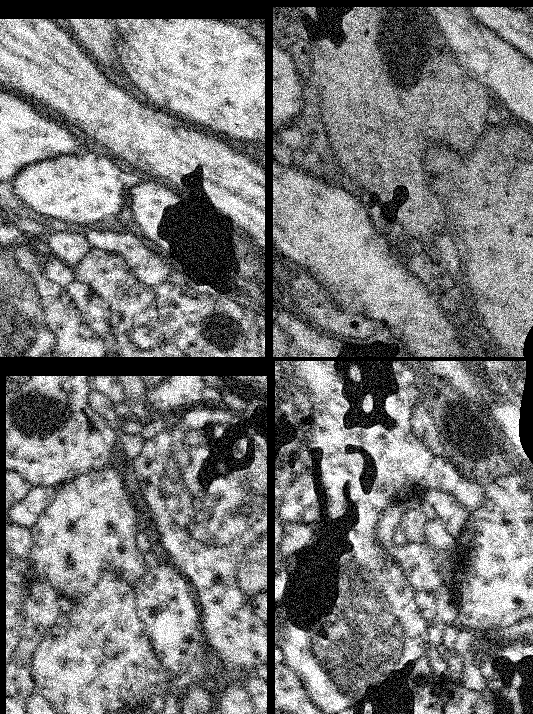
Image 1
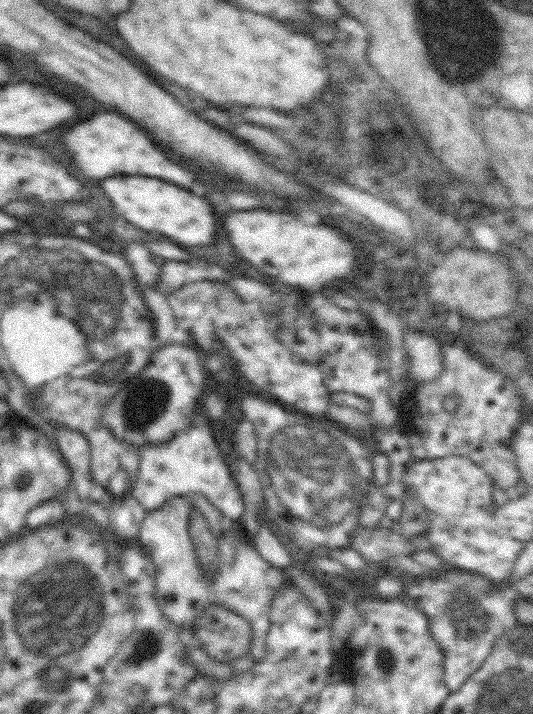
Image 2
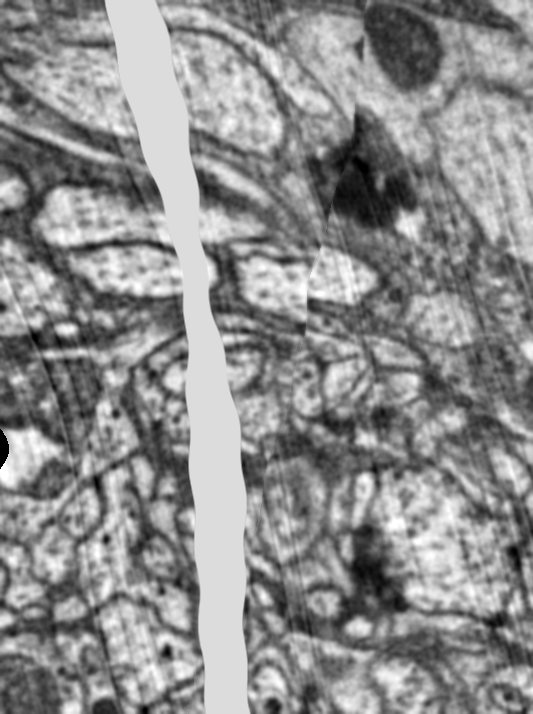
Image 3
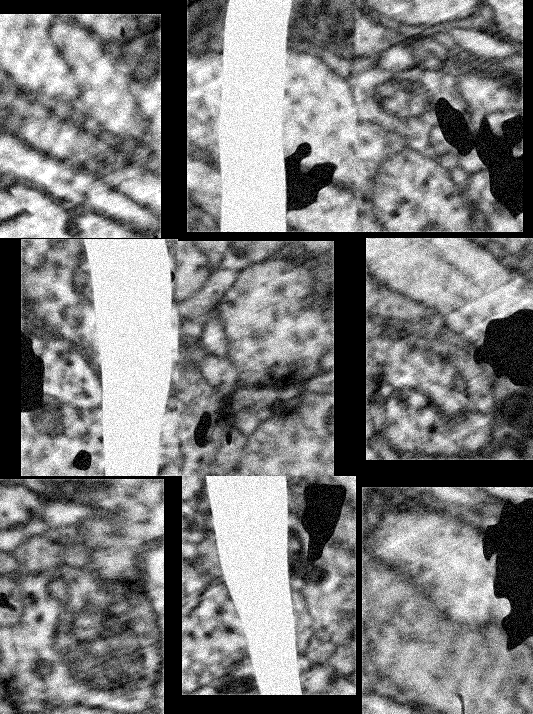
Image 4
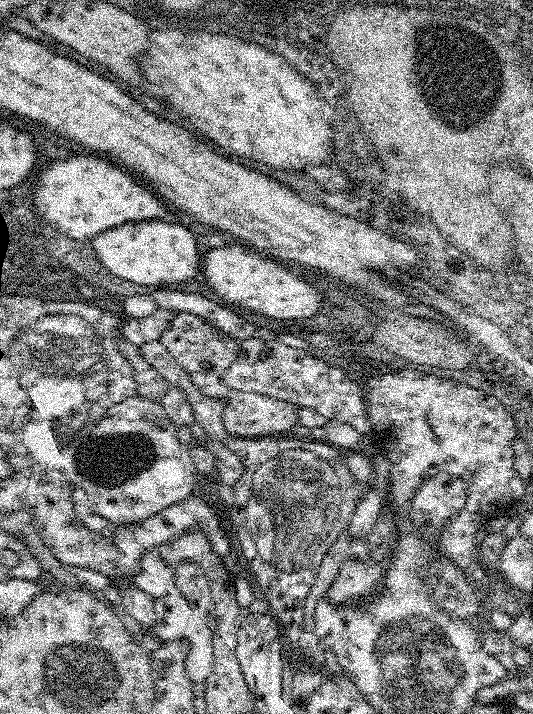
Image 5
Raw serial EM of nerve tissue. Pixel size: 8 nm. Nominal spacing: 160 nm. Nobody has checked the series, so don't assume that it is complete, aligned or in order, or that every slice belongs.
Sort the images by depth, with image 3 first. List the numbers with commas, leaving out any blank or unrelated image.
3, 2, 5, 1, 4

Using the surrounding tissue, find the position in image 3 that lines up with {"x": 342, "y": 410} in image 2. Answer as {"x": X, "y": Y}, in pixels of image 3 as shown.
{"x": 318, "y": 428}

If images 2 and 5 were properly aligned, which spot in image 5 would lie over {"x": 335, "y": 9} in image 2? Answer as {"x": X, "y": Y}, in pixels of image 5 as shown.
{"x": 322, "y": 51}

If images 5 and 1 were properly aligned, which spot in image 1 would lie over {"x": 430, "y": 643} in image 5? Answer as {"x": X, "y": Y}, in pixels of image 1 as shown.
{"x": 365, "y": 611}

